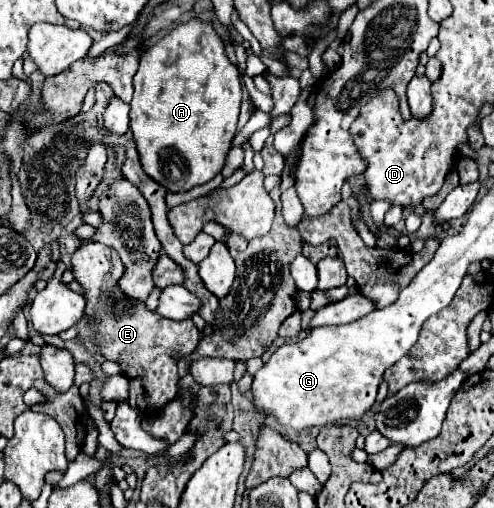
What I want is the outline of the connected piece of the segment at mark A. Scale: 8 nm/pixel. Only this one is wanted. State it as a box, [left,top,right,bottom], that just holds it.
[129,18,241,192]

